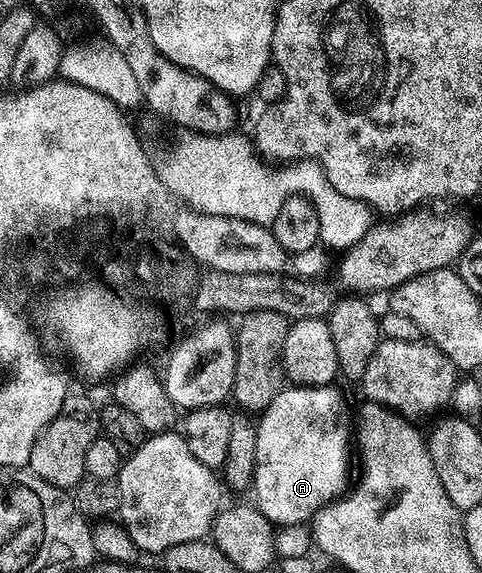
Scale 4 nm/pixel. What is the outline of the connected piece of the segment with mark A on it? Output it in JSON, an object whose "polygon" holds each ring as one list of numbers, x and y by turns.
{"polygon":[[287,386,257,420,253,502,279,528,309,524,320,508,347,490,346,450,352,447,352,427,346,424,346,403,336,388]]}

